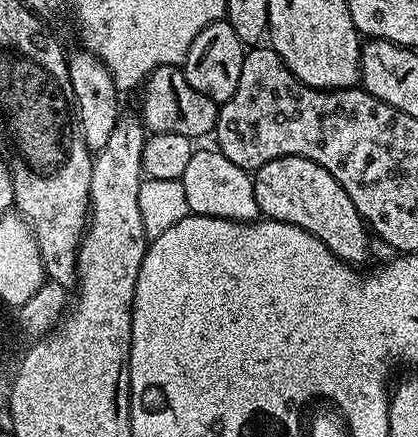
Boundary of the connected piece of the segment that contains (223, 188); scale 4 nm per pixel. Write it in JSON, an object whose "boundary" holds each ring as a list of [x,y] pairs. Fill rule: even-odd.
{"boundary":[[[216,148],[195,149],[192,160],[188,160],[188,168],[184,168],[184,176],[180,180],[184,184],[184,196],[188,196],[191,214],[216,216],[237,222],[253,222],[259,217],[253,177],[244,168],[232,164],[232,160],[228,160],[228,156],[224,156]]]}

